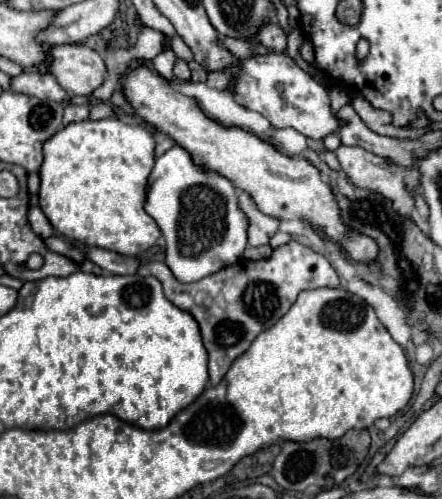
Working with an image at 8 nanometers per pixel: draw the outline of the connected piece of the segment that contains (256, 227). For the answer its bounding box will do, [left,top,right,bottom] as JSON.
[239,193,279,247]

